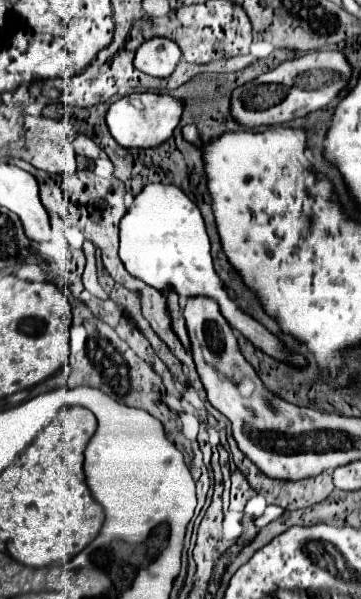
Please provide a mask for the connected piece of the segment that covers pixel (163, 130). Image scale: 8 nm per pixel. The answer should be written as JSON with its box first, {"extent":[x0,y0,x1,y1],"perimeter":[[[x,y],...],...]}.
{"extent":[107,92,185,148],"perimeter":[[[153,92],[129,94],[111,104],[111,108],[107,110],[107,126],[111,136],[123,148],[155,148],[173,136],[175,128],[181,122],[183,108],[185,108],[183,100],[169,94],[153,94]]]}

